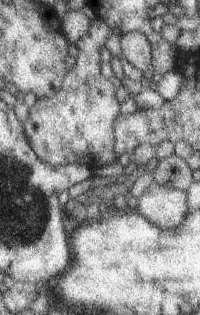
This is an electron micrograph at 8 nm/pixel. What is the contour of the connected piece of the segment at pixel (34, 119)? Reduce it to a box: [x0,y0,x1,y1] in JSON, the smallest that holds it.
[24,16,119,171]

